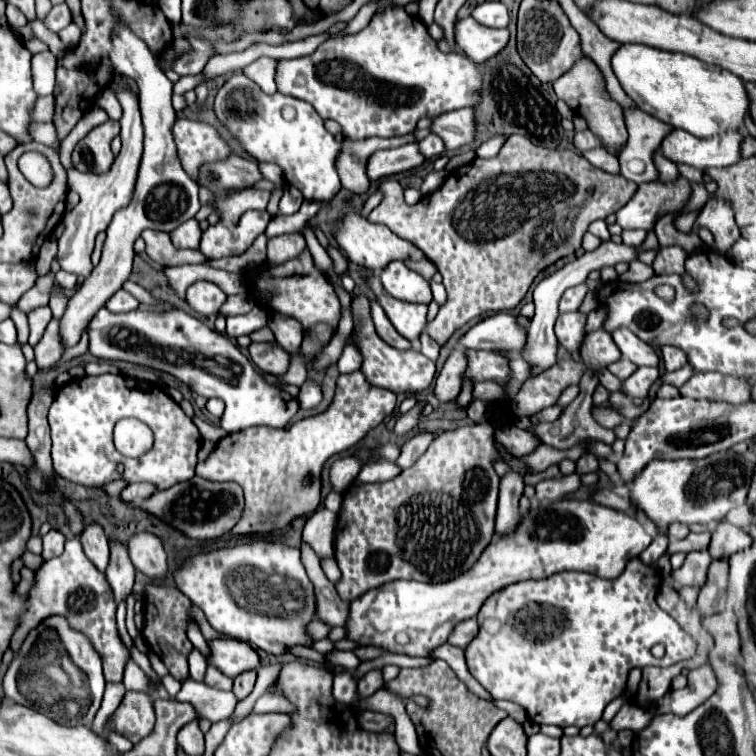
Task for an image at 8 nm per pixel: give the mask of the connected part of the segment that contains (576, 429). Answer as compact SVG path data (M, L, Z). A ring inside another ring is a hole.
M591 368L585 370L585 374L583 374L583 378L581 378L581 382L579 382L579 386L581 386L579 396L565 408L565 412L561 414L561 418L555 420L555 422L551 422L551 424L541 422L539 426L535 426L535 432L539 434L539 438L541 438L543 444L553 446L553 448L557 448L557 450L569 450L569 448L573 448L573 446L579 446L579 444L585 442L585 440L601 440L601 442L605 442L605 444L609 444L609 446L617 440L615 432L603 428L603 426L593 418L593 414L591 414L591 408L593 408L591 396L593 396L597 384L599 384L597 370L591 370Z

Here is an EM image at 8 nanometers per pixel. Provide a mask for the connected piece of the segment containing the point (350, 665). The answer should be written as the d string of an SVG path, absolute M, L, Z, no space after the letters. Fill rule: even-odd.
M333 650L331 654L327 654L327 658L333 662L333 664L339 664L347 670L355 670L359 666L359 658L353 654L353 652L341 652L341 650Z

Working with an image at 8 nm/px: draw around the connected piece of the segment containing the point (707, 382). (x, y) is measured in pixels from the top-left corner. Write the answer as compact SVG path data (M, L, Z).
M697 372L683 386L681 396L691 396L693 400L711 400L727 404L745 404L749 400L749 384L735 376L725 376L717 372Z

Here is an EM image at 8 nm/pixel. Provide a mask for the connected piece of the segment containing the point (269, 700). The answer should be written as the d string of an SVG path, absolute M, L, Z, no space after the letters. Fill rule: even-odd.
M275 680L269 690L255 702L253 712L265 714L265 712L285 712L285 714L295 714L295 706L289 702L289 698L281 692L279 680Z

